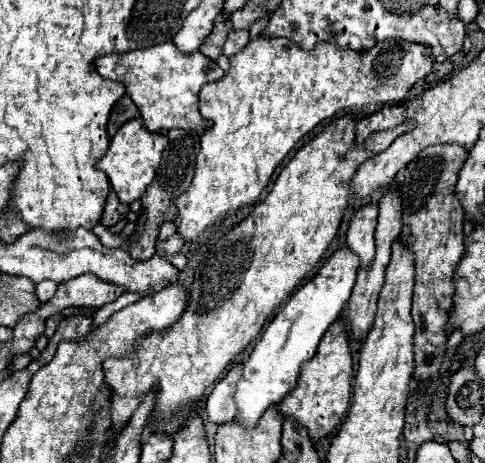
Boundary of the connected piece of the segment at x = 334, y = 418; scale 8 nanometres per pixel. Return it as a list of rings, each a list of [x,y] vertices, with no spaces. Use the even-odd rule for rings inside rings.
[[[337,318],[331,324],[329,332],[325,332],[325,336],[321,338],[321,344],[313,360],[301,366],[297,386],[289,392],[289,396],[285,396],[285,400],[281,400],[277,408],[283,416],[293,416],[299,424],[303,424],[313,440],[319,440],[331,434],[345,420],[351,400],[351,376],[353,376],[353,358],[349,348],[349,334],[345,322]]]

